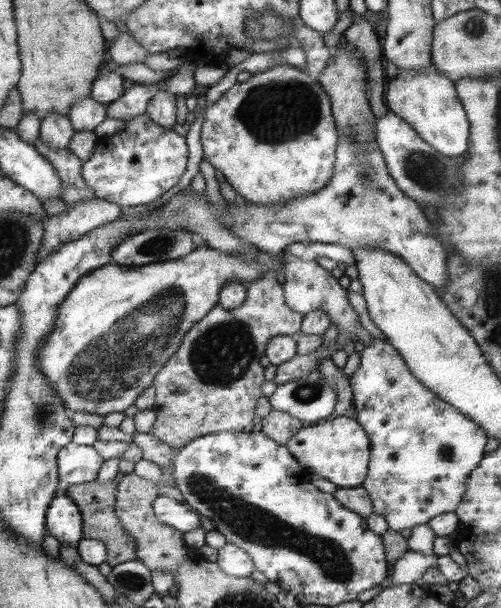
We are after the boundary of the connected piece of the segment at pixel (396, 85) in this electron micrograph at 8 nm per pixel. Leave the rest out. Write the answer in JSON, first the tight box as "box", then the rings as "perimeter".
{"box":[383,67,470,157],"perimeter":[[[434,67],[426,70],[398,70],[394,79],[385,80],[383,103],[388,111],[404,119],[424,142],[435,147],[440,154],[456,157],[466,155],[468,137],[470,137],[470,123],[466,112],[455,91],[455,83],[441,75]]]}

